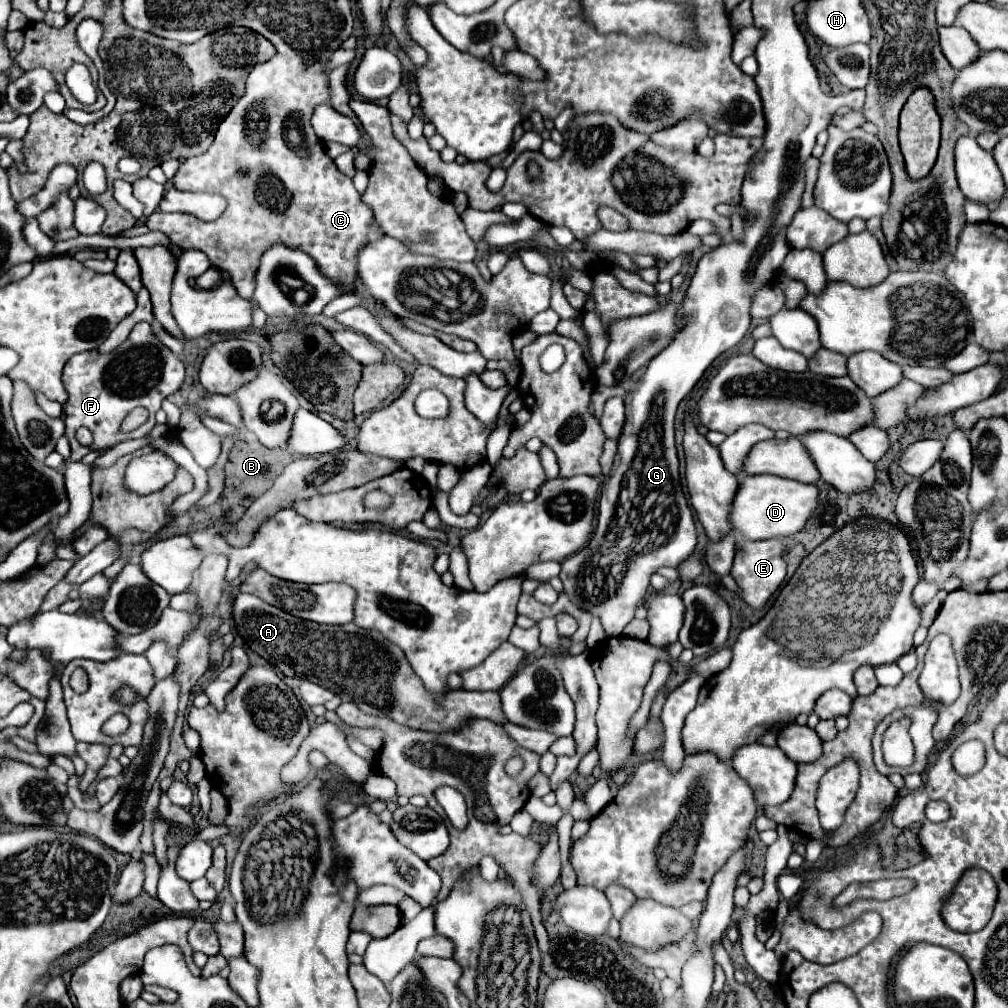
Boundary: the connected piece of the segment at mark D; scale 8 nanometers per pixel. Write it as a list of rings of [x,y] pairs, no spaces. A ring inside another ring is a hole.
[[[752,475],[740,481],[740,489],[732,503],[730,523],[732,529],[740,531],[746,539],[772,539],[772,537],[790,537],[804,529],[806,521],[814,515],[818,507],[820,489],[818,485],[804,485],[792,479],[776,475]]]

